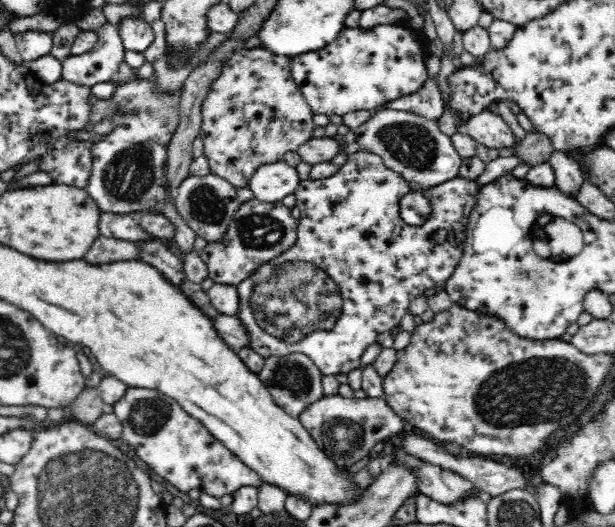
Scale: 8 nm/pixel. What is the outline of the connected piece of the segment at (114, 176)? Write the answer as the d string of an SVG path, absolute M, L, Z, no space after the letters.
M133 70L133 79L123 83L117 82L116 78L109 80L114 86L112 93L113 106L106 119L112 124L111 130L98 141L94 141L90 146L91 168L88 174L85 191L87 195L97 203L101 211L111 211L114 213L127 214L148 210L150 213L162 216L171 224L173 234L172 242L181 250L187 252L183 262L183 275L189 281L199 284L207 276L205 264L201 260L200 253L192 250L192 246L197 237L197 233L189 227L187 221L181 217L174 204L175 195L167 183L167 148L173 134L179 126L179 104L181 104L181 94L183 87L176 89L165 89L159 91L157 83L153 81L153 76L141 78L137 71Z

